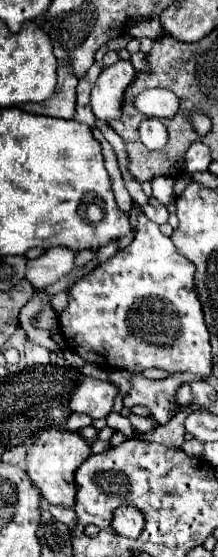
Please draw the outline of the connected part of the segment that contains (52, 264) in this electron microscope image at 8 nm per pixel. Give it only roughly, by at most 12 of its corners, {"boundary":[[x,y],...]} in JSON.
{"boundary":[[64,246],[28,260],[26,280],[46,288],[76,270],[76,254]]}

